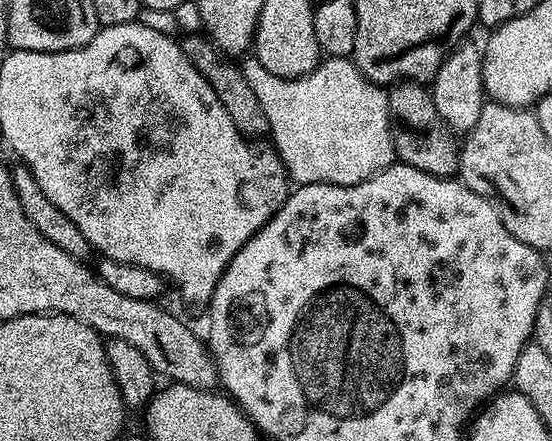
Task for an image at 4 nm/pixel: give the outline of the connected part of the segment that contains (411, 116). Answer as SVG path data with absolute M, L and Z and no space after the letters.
M405 80L395 83L387 91L387 96L388 119L397 159L422 172L430 172L430 176L453 177L460 169L460 146L457 135L448 129L442 116L438 116L431 89L427 85Z

